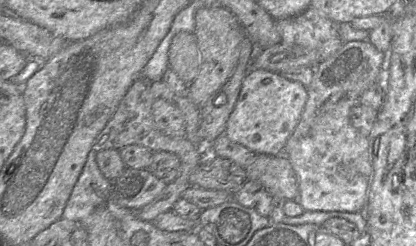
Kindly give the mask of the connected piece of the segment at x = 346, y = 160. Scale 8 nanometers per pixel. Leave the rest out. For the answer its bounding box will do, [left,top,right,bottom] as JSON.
[288,98,373,212]

